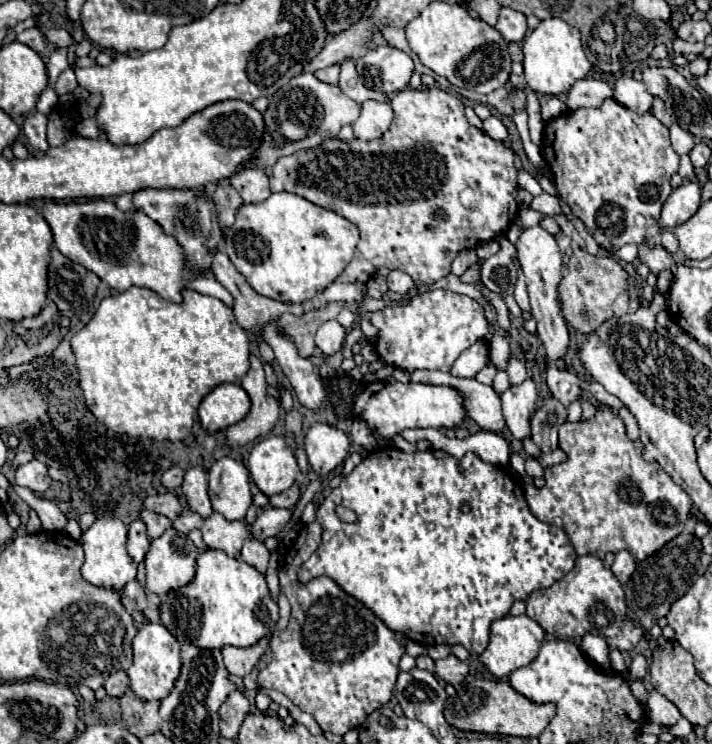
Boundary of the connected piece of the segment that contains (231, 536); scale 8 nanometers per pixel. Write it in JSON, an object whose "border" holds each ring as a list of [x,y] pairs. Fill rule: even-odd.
{"border":[[[213,512],[209,518],[205,518],[201,532],[203,532],[203,540],[209,548],[221,550],[227,556],[237,558],[241,552],[243,540],[247,538],[247,524],[229,522],[219,512]]]}

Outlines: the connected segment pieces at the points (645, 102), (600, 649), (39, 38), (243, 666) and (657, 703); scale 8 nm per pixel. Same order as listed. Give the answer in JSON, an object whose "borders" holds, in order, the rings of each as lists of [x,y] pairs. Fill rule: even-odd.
{"borders":[[[[617,76],[615,80],[615,100],[639,114],[645,114],[651,110],[651,104],[653,104],[653,96],[647,92],[645,84],[631,78],[631,76]]],[[[585,634],[581,638],[581,650],[593,662],[597,662],[599,666],[603,666],[603,668],[609,668],[611,666],[609,664],[609,654],[607,654],[607,642],[601,636],[597,636],[597,634]]],[[[29,28],[29,30],[23,30],[21,34],[17,34],[17,40],[21,44],[27,44],[29,48],[33,48],[35,52],[43,52],[45,50],[45,36],[39,28]]],[[[267,638],[259,640],[255,646],[249,646],[249,648],[235,650],[235,646],[225,646],[221,652],[223,652],[223,660],[225,660],[227,670],[233,676],[245,678],[257,666],[257,662],[265,654],[265,650],[267,650]]],[[[649,690],[647,692],[647,710],[649,710],[649,718],[657,724],[665,724],[671,726],[681,718],[679,708],[675,708],[675,704],[671,704],[671,700],[667,700],[663,694]]]]}

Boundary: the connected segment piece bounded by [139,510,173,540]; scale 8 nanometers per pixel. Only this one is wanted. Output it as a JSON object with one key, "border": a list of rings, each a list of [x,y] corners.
{"border":[[[143,510],[139,514],[139,518],[147,524],[147,536],[153,540],[153,538],[159,538],[165,530],[173,528],[173,522],[167,518],[167,516],[161,516],[157,512],[151,512],[151,510]]]}

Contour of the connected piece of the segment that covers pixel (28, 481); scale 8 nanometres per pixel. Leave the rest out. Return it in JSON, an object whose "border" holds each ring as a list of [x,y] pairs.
{"border":[[[31,460],[23,466],[19,466],[15,470],[15,476],[17,476],[19,486],[31,488],[33,492],[39,492],[39,494],[43,494],[47,488],[51,488],[51,482],[53,482],[53,478],[49,476],[47,464],[39,462],[39,460]]]}

